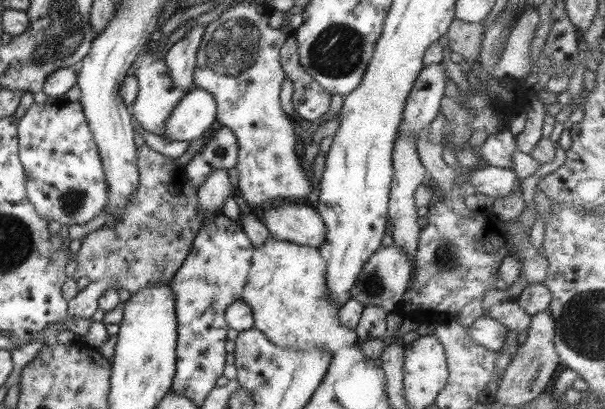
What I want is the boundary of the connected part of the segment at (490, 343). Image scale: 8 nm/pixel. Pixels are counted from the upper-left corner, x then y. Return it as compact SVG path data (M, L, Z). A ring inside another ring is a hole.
M486 316L479 317L470 327L466 327L467 337L491 352L499 352L511 334L505 325Z

